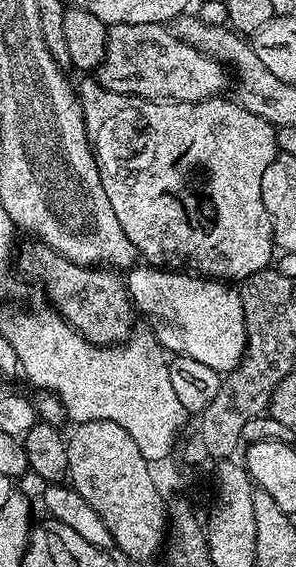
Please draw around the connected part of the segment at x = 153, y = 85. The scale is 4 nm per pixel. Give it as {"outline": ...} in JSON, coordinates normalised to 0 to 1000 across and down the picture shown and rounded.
{"outline":[[[409,41],[361,53],[355,104],[328,123],[328,141],[368,160],[476,171],[486,178],[699,178],[757,162],[767,136],[753,129],[764,129],[757,116],[615,72],[561,42]]]}

